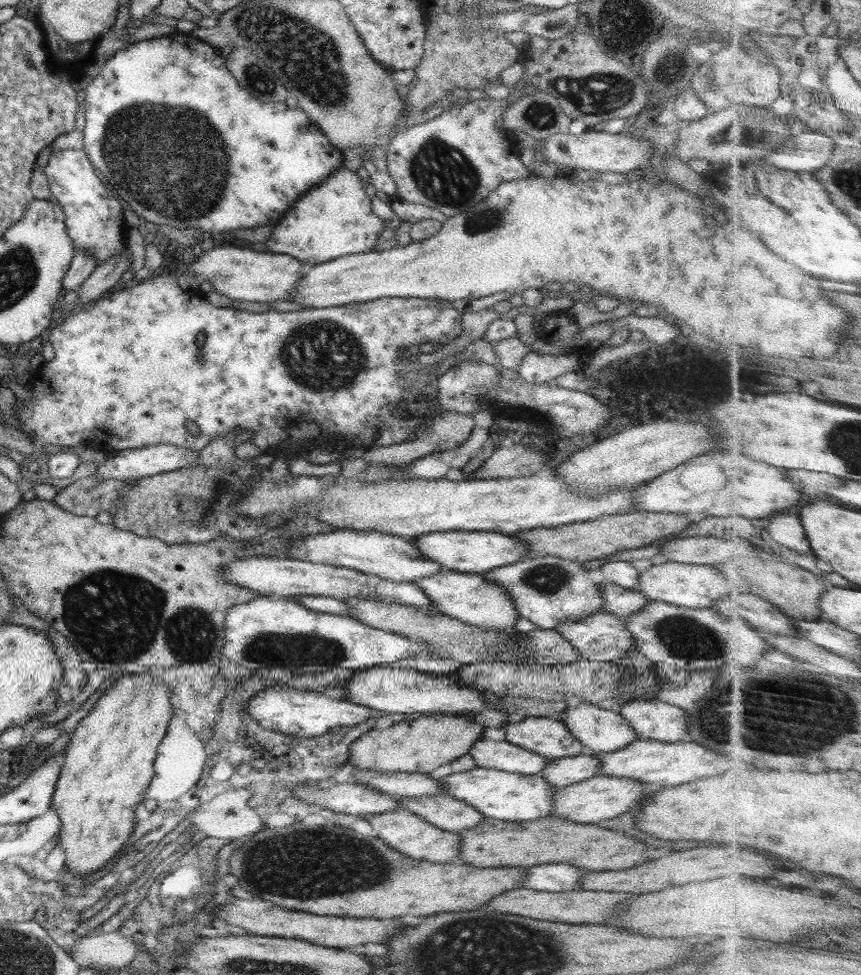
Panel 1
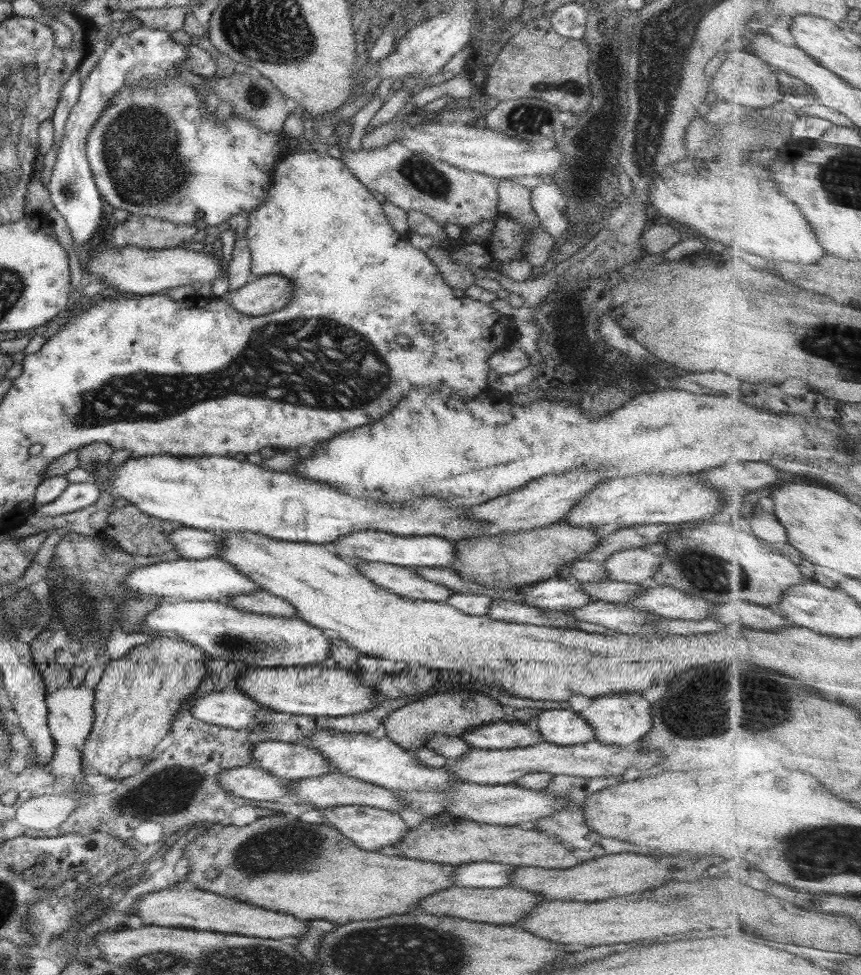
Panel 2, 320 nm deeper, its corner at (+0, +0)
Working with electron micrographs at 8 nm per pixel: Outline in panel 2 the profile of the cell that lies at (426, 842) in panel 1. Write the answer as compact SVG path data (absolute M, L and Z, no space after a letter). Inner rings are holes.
M361 805L326 807L323 815L323 824L333 826L352 840L358 848L366 851L378 851L391 844L396 844L396 841L400 840L411 829L408 824L404 823L399 812L390 812L381 808L362 807Z

